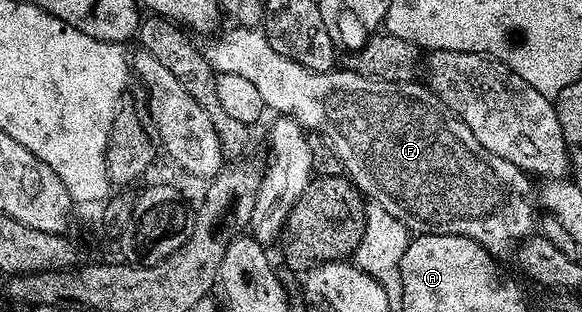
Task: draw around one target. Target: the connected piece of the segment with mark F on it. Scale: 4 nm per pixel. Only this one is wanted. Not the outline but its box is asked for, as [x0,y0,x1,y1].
[203,29,534,256]

